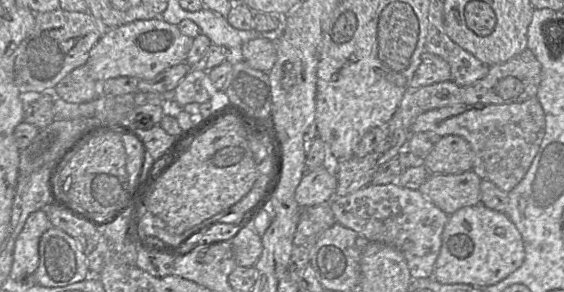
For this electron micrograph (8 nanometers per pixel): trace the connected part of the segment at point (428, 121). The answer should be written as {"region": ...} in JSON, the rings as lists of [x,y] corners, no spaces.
{"region":[[[536,97],[521,103],[455,105],[421,114],[410,133],[434,132],[441,137],[463,137],[474,152],[474,171],[481,180],[494,183],[510,192],[526,175],[545,133],[545,115]]]}

